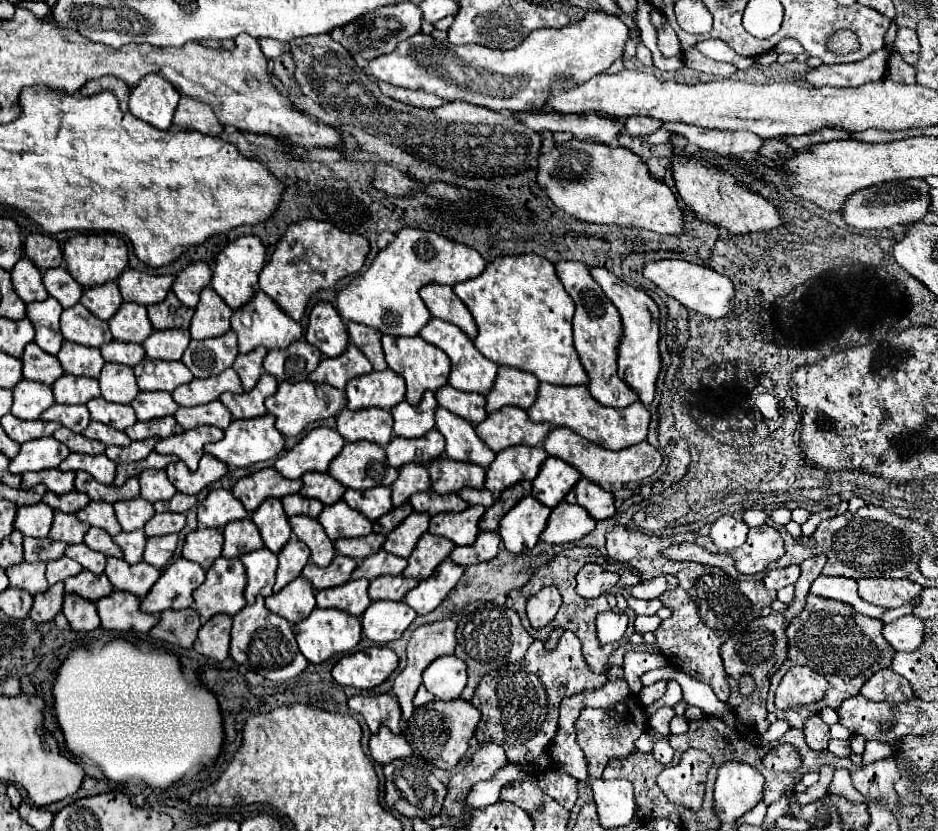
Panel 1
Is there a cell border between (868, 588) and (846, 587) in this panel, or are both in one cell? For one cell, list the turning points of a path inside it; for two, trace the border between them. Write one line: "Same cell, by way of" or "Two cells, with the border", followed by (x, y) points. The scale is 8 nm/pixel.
Two cells, with the border (857, 580), (860, 597), (872, 605), (877, 605), (879, 608), (886, 608), (887, 610)

